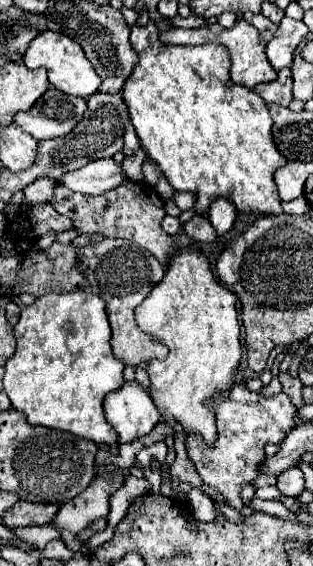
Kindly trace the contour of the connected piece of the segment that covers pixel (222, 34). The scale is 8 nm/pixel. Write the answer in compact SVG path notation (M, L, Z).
M237 19L235 27L225 29L219 23L209 25L209 27L199 27L199 29L181 29L181 27L171 27L161 33L161 43L163 45L203 45L203 43L217 43L229 51L231 57L231 81L237 85L253 89L259 83L273 81L277 77L275 69L271 69L267 57L265 57L265 41L257 37L257 29L247 23L245 19Z

